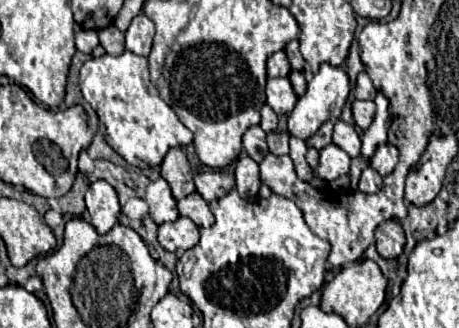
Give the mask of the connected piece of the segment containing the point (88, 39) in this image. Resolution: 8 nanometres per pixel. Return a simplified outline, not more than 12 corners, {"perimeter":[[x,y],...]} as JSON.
{"perimeter":[[80,30],[76,34],[76,48],[90,54],[98,46],[94,30]]}

